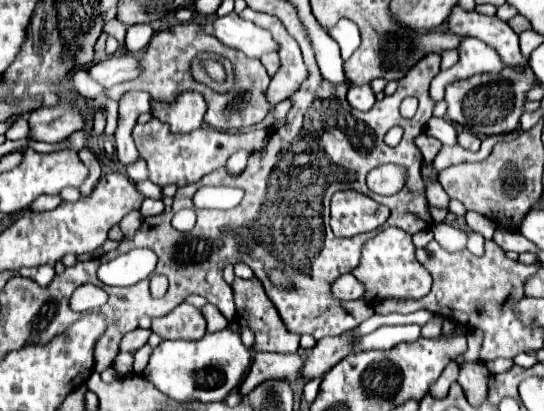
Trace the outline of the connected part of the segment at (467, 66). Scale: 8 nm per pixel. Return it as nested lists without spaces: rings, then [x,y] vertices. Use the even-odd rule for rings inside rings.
[[[466,37],[460,43],[458,51],[460,51],[460,61],[450,69],[440,71],[438,77],[432,79],[430,97],[434,101],[444,99],[444,89],[452,81],[468,79],[476,73],[498,73],[500,69],[504,69],[504,63],[500,61],[500,55],[496,53],[496,49],[492,49],[490,45],[486,45],[476,37]]]

